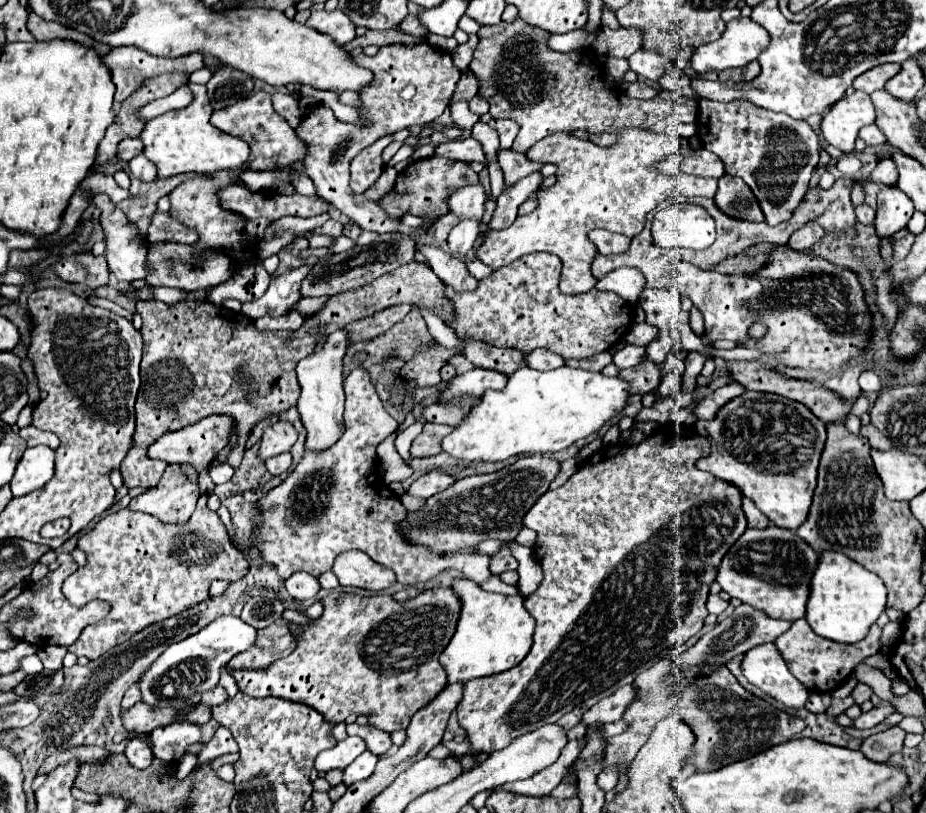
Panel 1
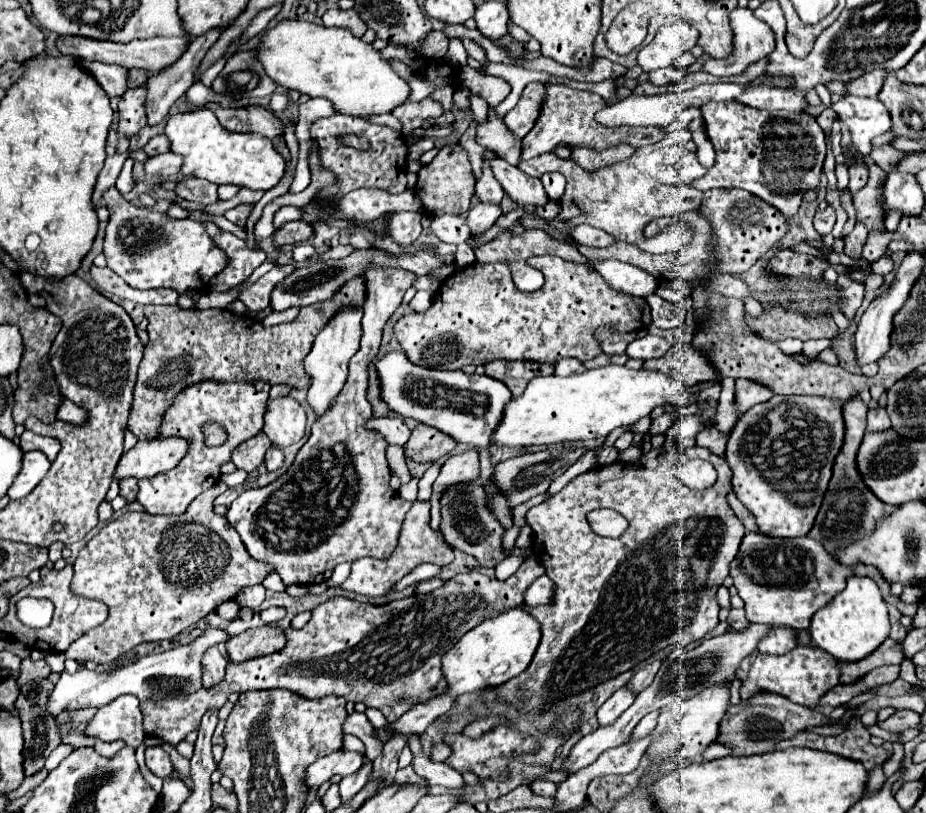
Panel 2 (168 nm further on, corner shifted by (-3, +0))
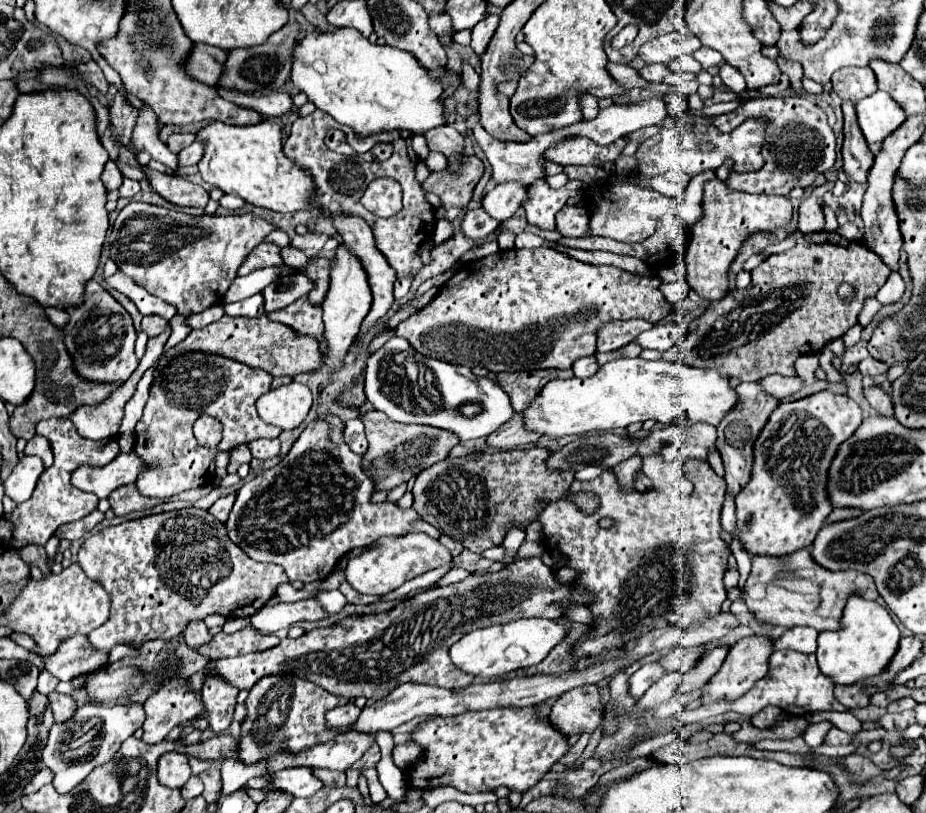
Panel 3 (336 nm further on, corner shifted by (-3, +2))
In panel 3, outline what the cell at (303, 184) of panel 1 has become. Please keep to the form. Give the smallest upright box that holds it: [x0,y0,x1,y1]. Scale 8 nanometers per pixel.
[197,122,317,212]

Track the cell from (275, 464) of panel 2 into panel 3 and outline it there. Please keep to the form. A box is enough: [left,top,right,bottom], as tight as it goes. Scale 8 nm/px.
[247,438,279,460]

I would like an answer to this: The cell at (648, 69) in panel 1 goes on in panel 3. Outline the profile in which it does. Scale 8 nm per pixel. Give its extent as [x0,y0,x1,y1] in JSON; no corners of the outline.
[639,28,701,72]

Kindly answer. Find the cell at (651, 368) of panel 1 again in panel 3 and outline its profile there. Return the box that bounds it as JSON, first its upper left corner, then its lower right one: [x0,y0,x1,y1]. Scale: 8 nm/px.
[663,230,891,382]

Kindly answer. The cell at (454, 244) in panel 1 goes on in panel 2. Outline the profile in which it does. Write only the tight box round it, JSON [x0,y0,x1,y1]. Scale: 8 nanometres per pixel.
[467,202,501,236]

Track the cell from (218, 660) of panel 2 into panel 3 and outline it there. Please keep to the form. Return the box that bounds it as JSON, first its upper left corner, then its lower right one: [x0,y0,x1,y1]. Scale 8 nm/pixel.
[183,620,211,648]

